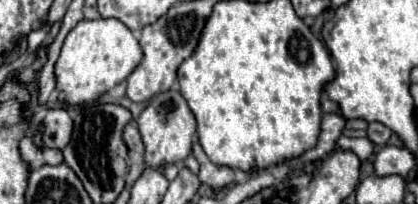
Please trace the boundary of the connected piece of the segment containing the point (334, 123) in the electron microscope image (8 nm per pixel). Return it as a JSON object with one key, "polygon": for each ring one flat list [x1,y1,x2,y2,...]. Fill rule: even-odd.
{"polygon":[[323,115,321,135,319,135,317,147,311,149,311,151,307,151,307,153,303,153,299,159,303,159,303,161,315,161,315,159,327,157,335,149,335,143,341,137,343,127,345,127,345,117,341,117,341,115]]}

